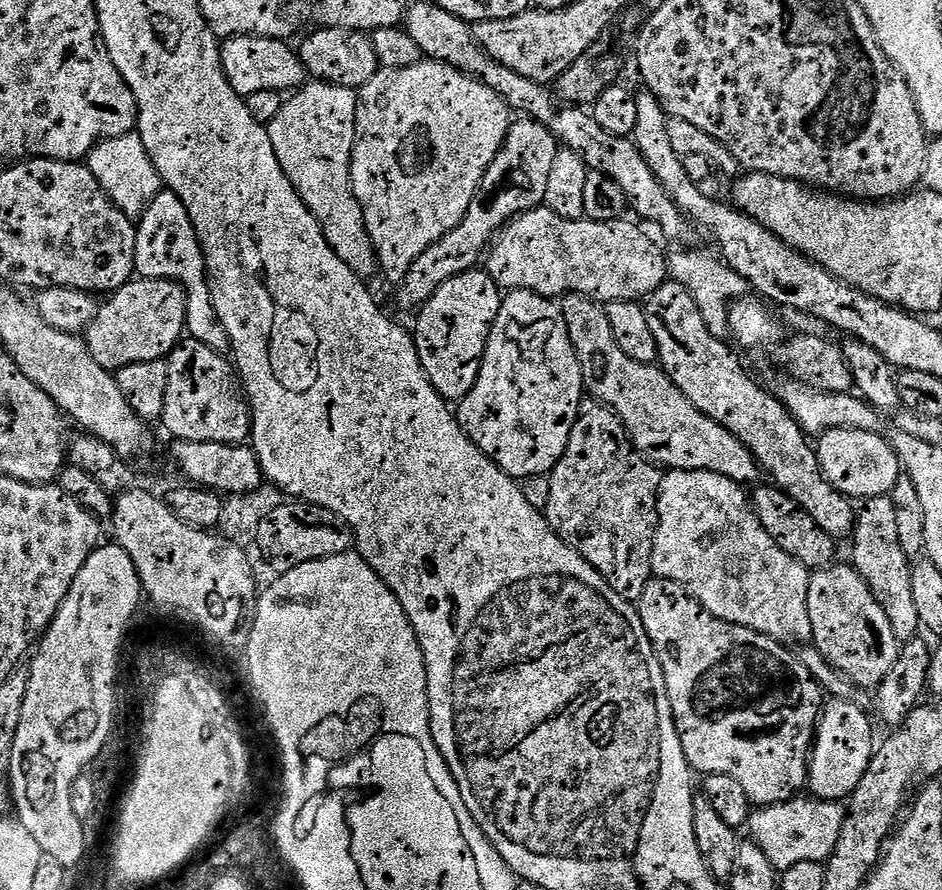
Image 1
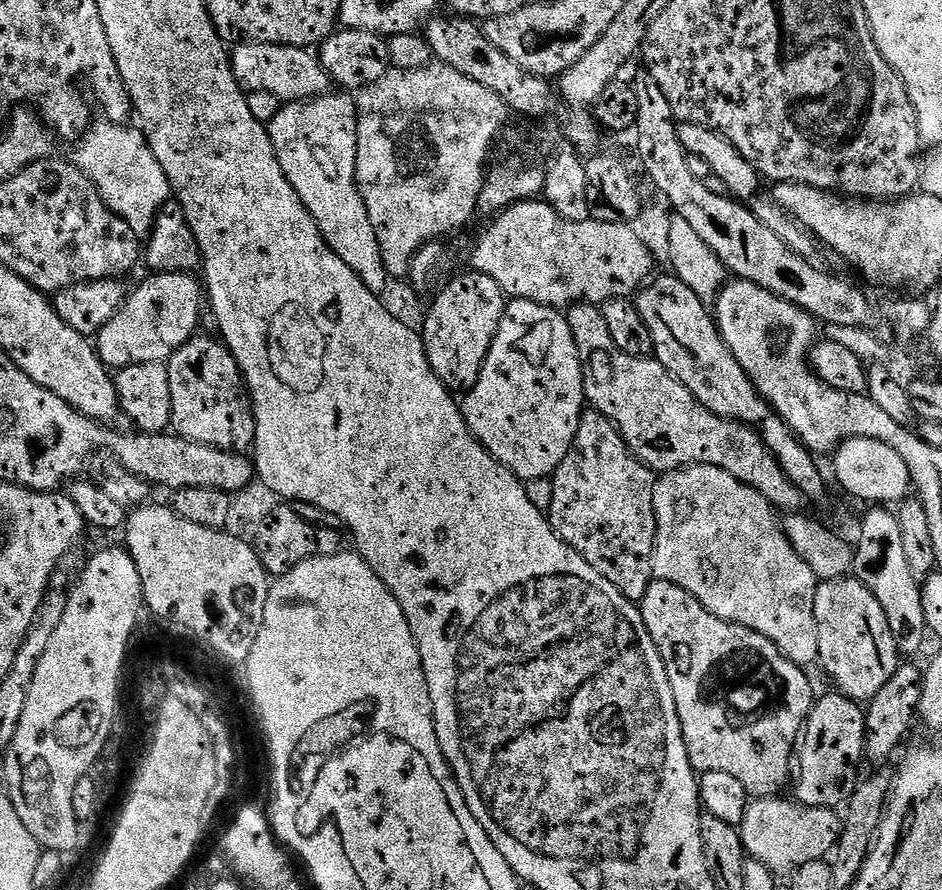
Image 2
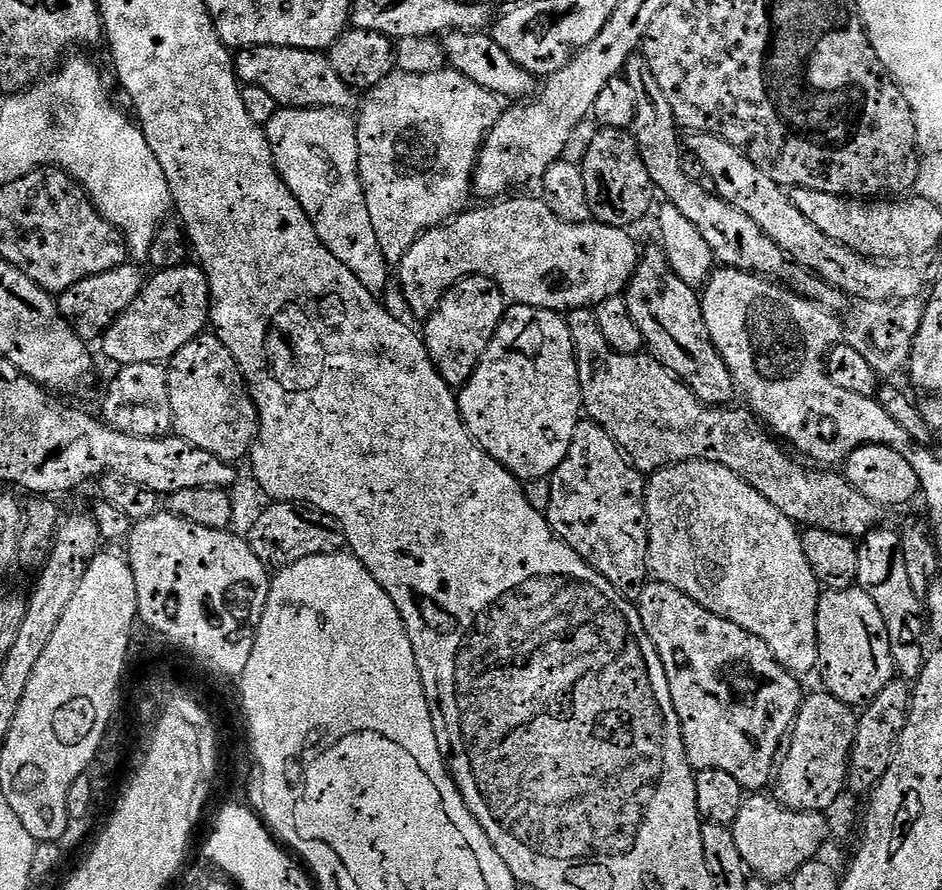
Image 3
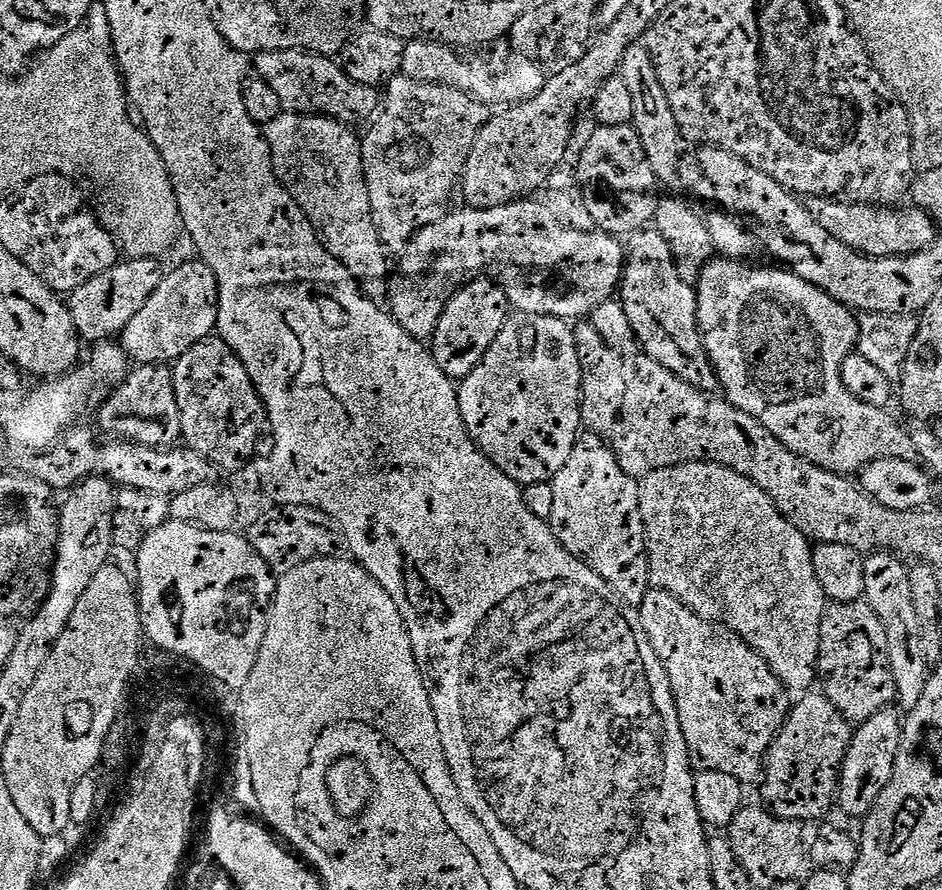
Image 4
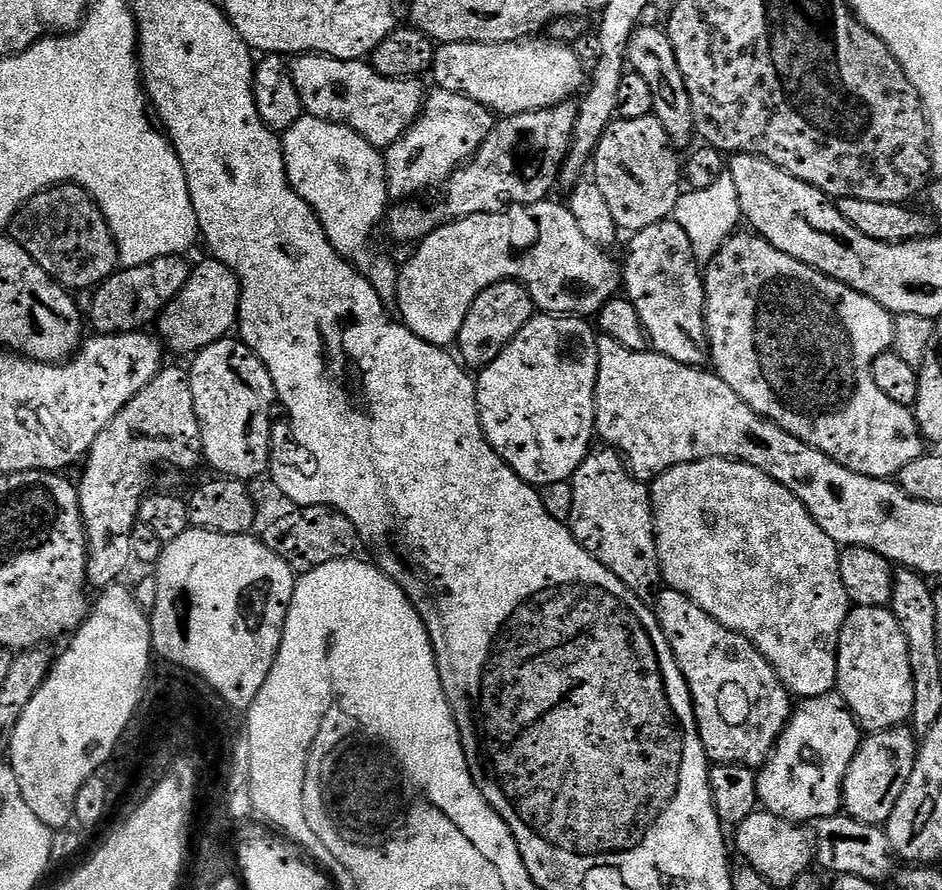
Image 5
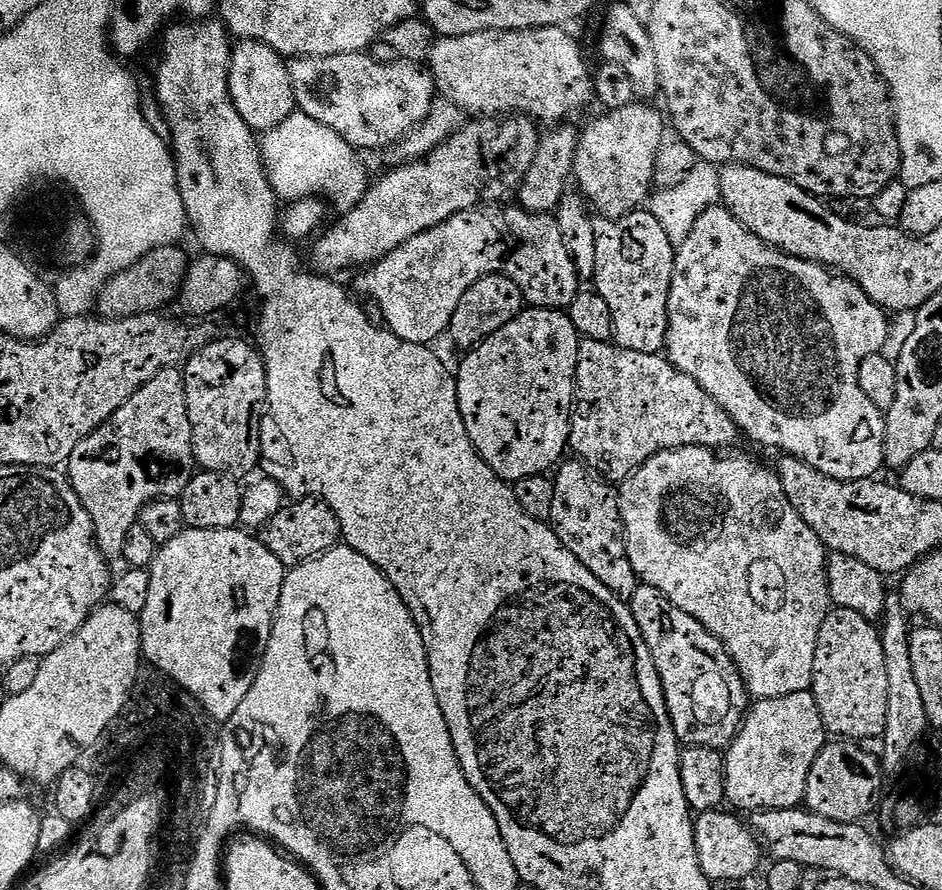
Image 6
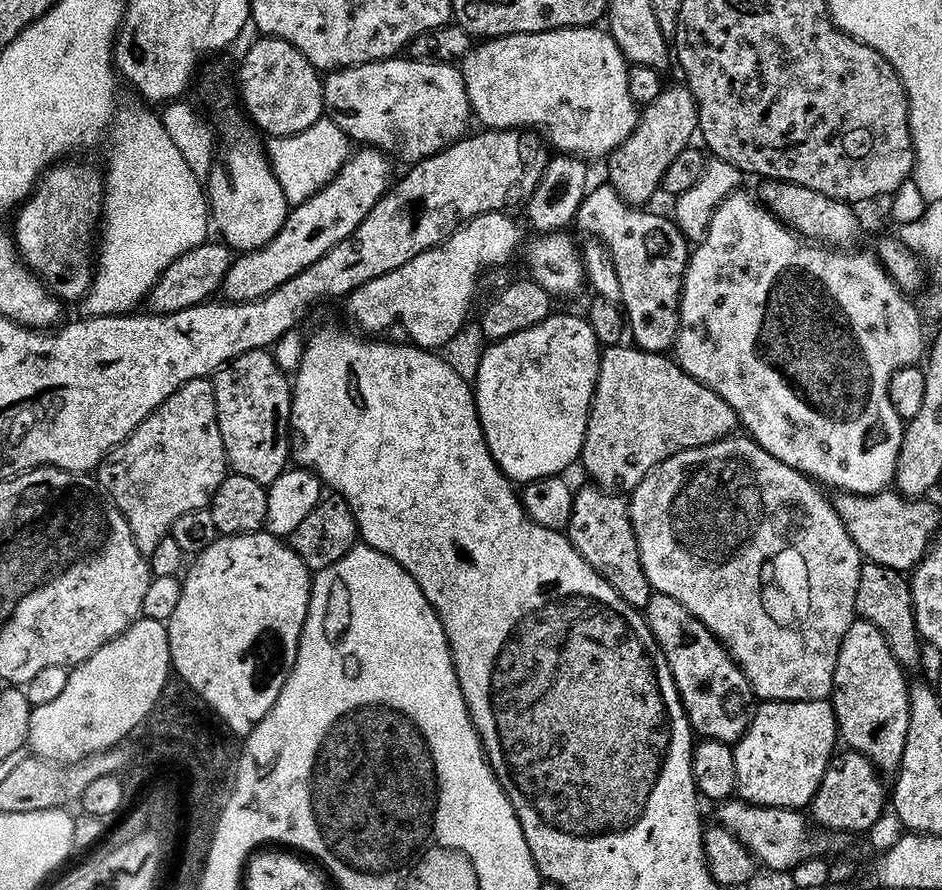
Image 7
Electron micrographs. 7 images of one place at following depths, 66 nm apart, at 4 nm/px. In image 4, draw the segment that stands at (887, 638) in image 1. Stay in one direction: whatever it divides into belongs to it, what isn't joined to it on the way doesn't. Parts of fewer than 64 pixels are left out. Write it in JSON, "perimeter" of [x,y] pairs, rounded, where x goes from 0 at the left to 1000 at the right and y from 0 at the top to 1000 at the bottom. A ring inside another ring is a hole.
{"perimeter":[[[887,676],[876,687],[870,704],[868,764],[872,770],[875,767],[874,781],[909,816],[918,813],[932,802],[932,798],[944,794],[951,787],[941,708],[920,676]]]}

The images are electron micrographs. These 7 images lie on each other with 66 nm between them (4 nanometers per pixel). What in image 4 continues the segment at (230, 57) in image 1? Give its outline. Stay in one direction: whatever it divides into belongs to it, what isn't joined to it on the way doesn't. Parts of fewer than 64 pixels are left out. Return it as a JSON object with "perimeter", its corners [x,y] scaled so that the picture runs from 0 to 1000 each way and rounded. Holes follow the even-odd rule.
{"perimeter":[[[318,55],[298,58],[273,58],[271,84],[279,89],[295,110],[303,126],[322,126],[325,130],[350,130],[364,139],[378,142],[381,135],[391,137],[400,129],[406,108],[398,98],[385,96],[372,88],[356,66],[337,63]]]}

